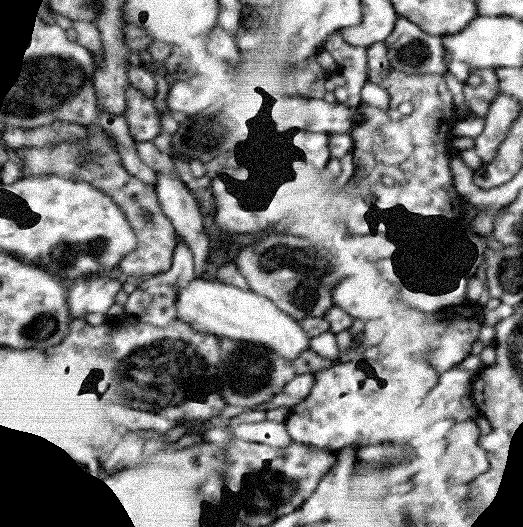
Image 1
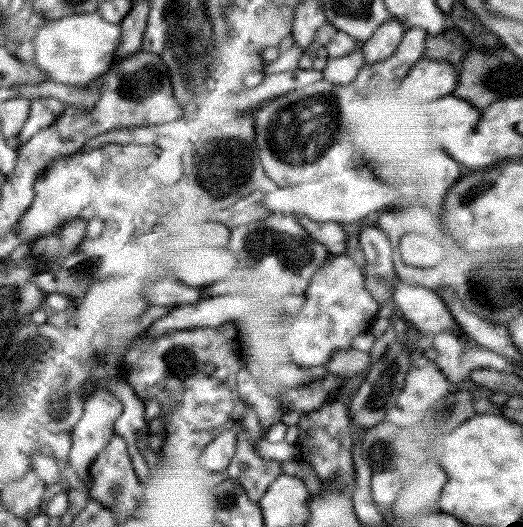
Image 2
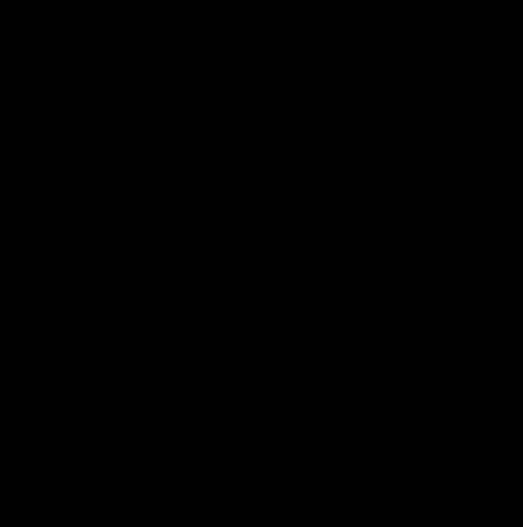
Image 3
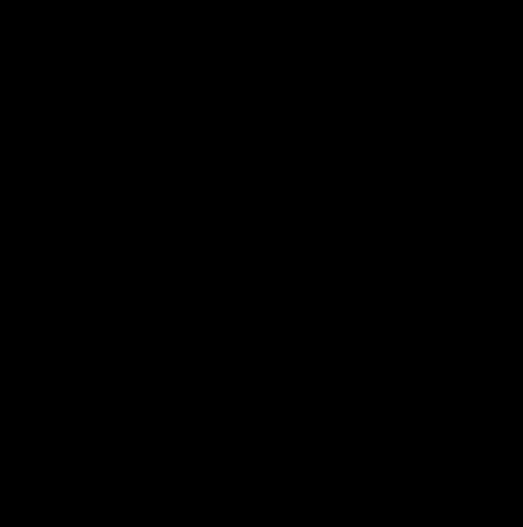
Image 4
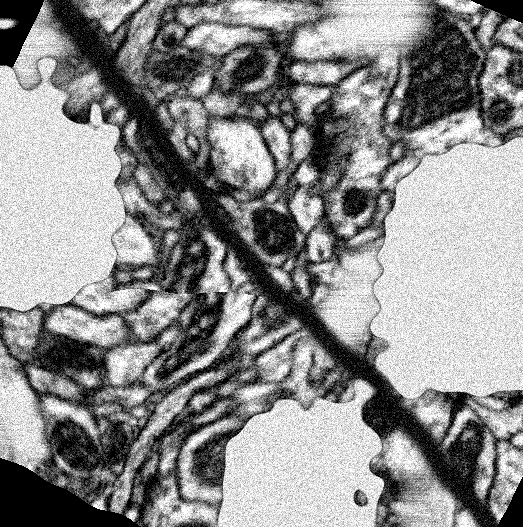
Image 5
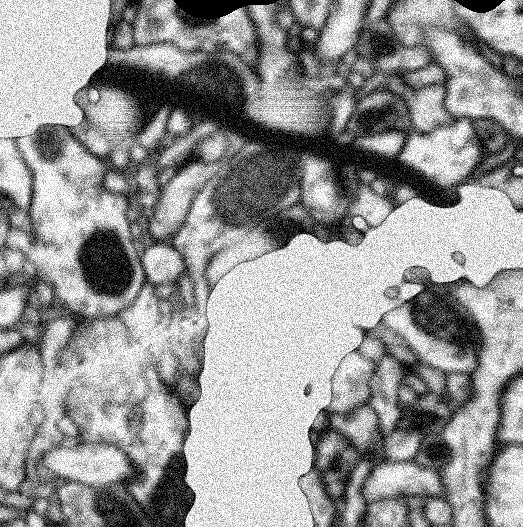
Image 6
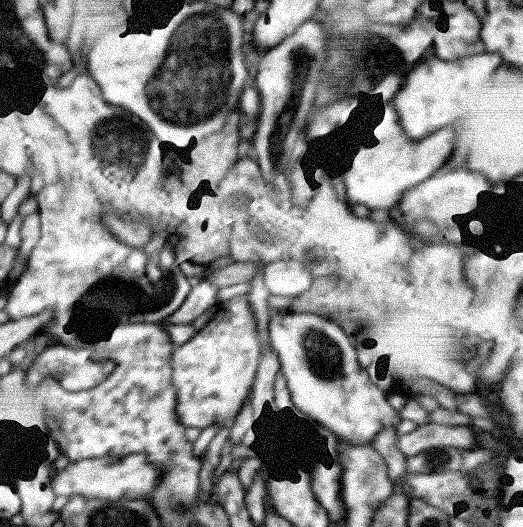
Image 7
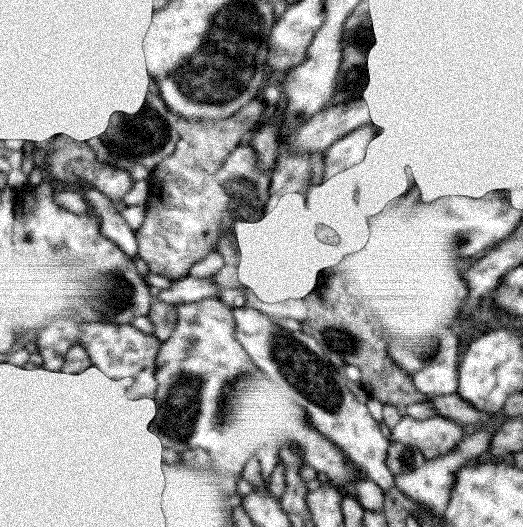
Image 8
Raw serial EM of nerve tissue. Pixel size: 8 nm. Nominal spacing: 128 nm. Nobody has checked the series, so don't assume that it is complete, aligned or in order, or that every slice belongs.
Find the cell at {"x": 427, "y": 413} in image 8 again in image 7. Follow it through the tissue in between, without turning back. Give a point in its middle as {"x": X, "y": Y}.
{"x": 442, "y": 416}

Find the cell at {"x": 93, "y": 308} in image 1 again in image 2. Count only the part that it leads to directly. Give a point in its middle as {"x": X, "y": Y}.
{"x": 437, "y": 171}

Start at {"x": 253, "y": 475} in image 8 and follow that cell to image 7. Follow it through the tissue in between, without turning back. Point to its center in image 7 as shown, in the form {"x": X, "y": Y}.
{"x": 244, "y": 422}

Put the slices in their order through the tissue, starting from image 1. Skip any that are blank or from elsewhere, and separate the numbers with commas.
1, 2, 5, 6, 7, 8

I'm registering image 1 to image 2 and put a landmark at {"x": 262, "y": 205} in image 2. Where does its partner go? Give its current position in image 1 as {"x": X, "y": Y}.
{"x": 270, "y": 322}

